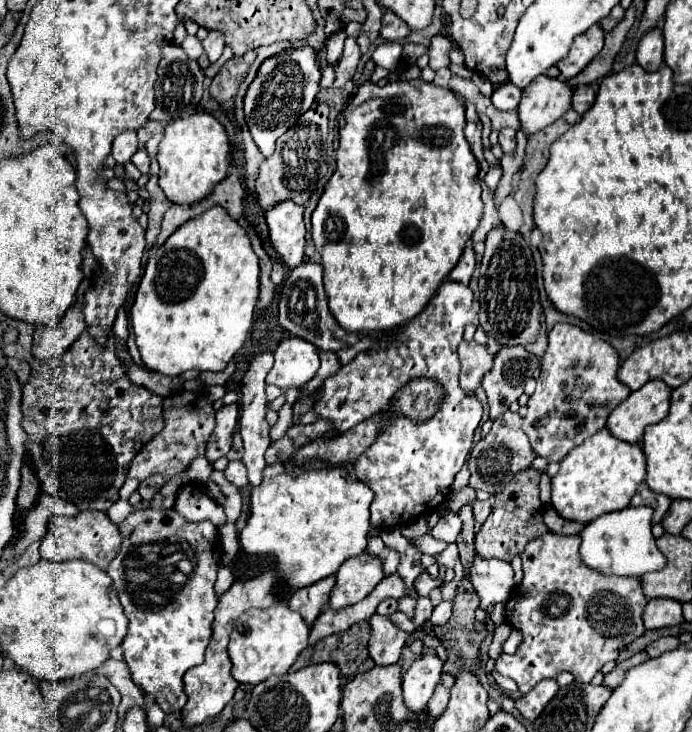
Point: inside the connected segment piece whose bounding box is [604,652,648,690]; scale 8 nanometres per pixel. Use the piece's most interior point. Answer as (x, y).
(613, 678)

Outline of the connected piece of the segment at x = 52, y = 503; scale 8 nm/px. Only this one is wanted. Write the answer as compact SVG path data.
M40 494L38 502L30 508L30 512L24 518L24 532L22 538L16 542L16 552L22 554L32 542L44 538L46 526L52 516L62 514L62 516L76 516L78 510L70 502L64 502L62 498L54 498L50 494Z

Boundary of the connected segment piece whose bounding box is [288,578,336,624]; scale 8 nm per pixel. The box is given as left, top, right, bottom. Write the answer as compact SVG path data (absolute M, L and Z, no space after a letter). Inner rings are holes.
M324 578L312 586L306 586L306 588L300 588L292 594L290 598L290 608L300 612L300 616L308 622L308 624L314 624L314 620L320 616L320 612L324 610L324 606L328 604L328 598L330 598L330 592L336 584L336 578Z

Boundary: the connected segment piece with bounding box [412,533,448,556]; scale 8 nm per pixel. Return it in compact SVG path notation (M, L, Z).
M430 533L413 539L412 543L422 552L422 554L432 556L441 553L448 546L446 542L434 539Z

